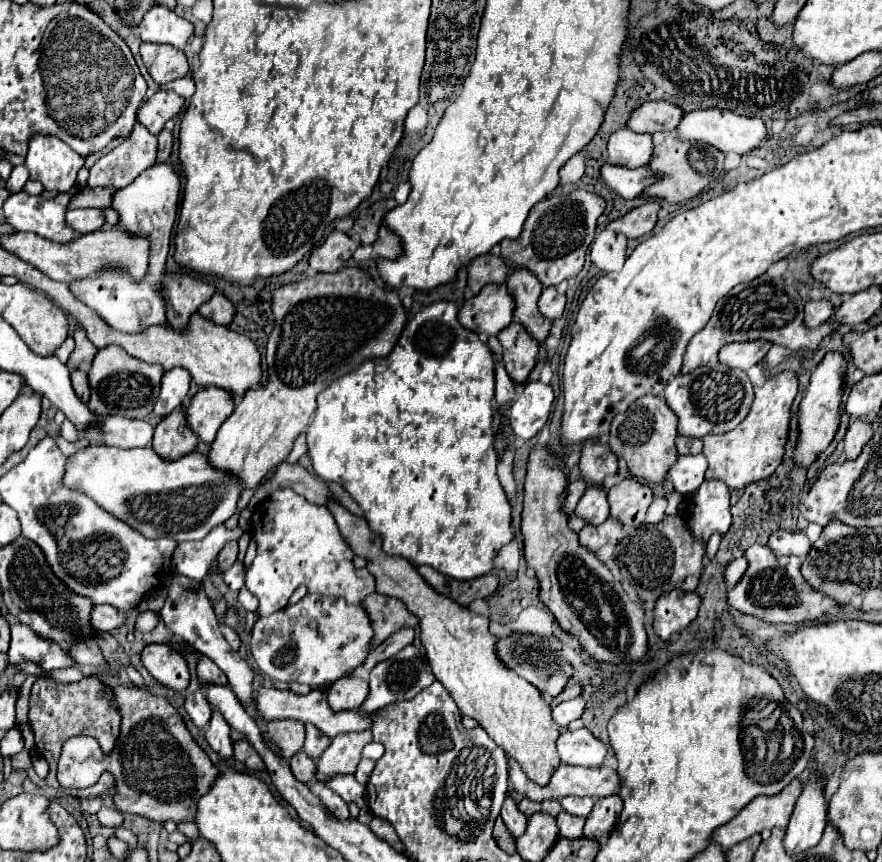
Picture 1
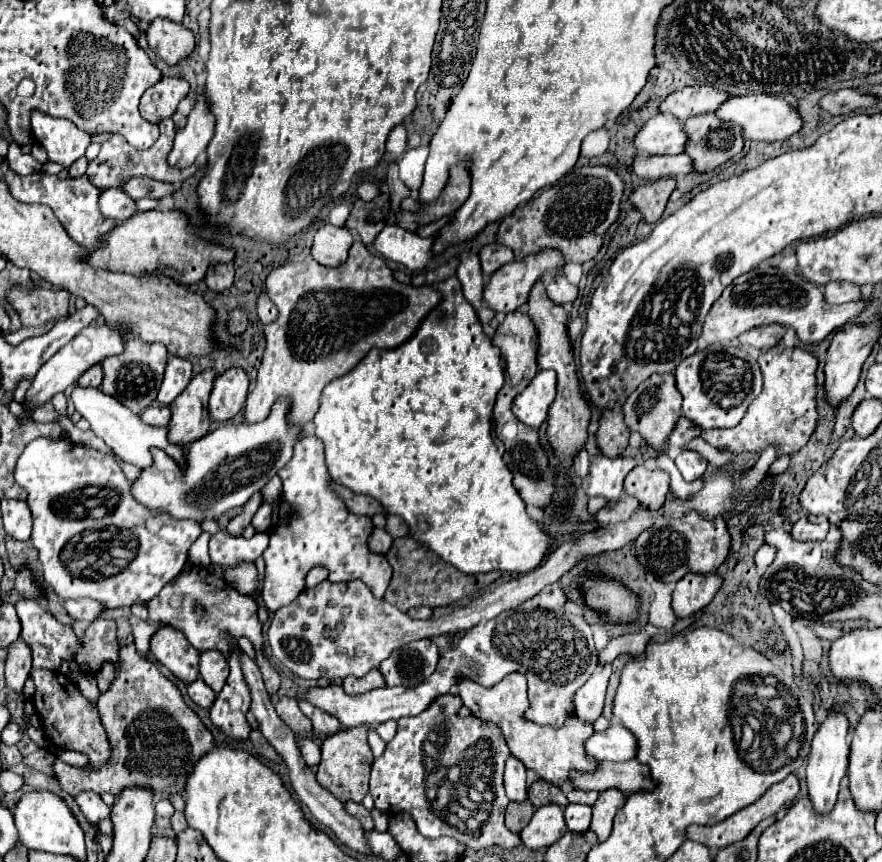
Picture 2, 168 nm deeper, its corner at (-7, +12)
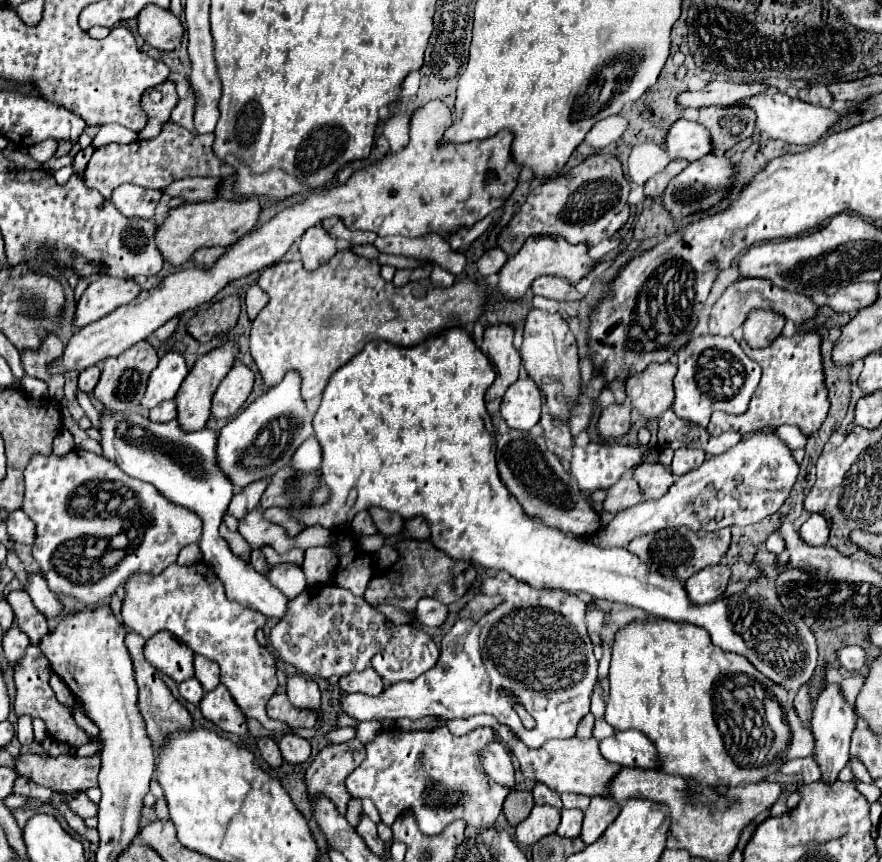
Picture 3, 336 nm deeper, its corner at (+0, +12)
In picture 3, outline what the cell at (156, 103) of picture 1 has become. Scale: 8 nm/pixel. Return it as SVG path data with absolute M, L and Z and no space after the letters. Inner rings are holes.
M168 80L144 92L142 108L148 114L148 124L142 132L138 132L139 140L156 138L160 134L160 128L168 122L170 112L176 106L176 102L178 102L176 84Z

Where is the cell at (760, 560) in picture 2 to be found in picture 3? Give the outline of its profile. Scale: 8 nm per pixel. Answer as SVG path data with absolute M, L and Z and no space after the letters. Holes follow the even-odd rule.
M778 530L766 540L766 548L768 548L770 552L774 552L774 554L782 554L782 550L784 550L784 538L780 536Z

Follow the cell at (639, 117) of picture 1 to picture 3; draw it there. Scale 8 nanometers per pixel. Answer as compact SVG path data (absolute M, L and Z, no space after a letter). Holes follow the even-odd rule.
M710 82L704 90L698 92L684 92L678 96L678 102L688 108L702 108L702 106L732 106L740 100L748 100L760 92L766 92L766 84L736 84L736 82Z

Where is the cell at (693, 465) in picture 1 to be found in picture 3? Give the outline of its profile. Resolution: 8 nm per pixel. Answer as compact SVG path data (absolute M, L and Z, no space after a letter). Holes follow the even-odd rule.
M680 448L680 450L674 452L674 460L670 464L670 470L672 470L672 474L682 476L684 472L688 472L692 468L698 468L702 462L704 462L704 452L690 450L690 448Z

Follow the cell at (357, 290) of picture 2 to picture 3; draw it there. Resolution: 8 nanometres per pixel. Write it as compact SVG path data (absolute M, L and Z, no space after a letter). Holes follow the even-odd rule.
M350 250L336 252L336 256L328 260L328 264L322 264L314 272L304 270L300 260L276 262L260 274L258 286L270 296L270 302L252 320L250 334L252 358L266 386L276 386L290 368L296 368L302 374L304 398L318 398L324 392L328 378L350 358L354 358L364 348L366 342L388 340L398 346L422 344L424 340L438 336L452 326L466 326L470 322L476 322L484 314L484 306L488 300L486 286L478 286L470 278L462 278L448 288L438 288L428 278L408 282L398 288L392 282L382 280L378 260L368 260Z

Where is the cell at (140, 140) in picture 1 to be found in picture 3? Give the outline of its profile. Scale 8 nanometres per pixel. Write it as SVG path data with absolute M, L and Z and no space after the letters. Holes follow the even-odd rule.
M168 122L160 136L154 140L138 140L132 144L108 144L96 148L88 162L84 184L88 188L98 190L104 198L110 198L112 192L124 182L132 182L162 192L174 180L190 176L232 176L236 170L224 164L224 160L220 160L212 152L212 144L214 134L192 134L186 128Z

